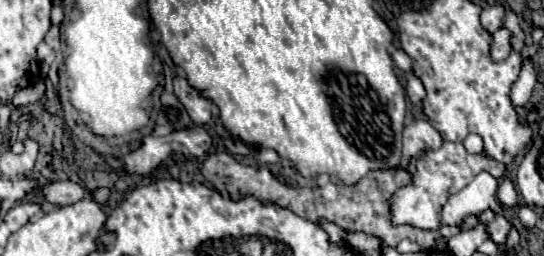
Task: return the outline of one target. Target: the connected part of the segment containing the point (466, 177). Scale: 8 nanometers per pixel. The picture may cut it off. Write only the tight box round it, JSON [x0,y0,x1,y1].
[392,143,506,229]

